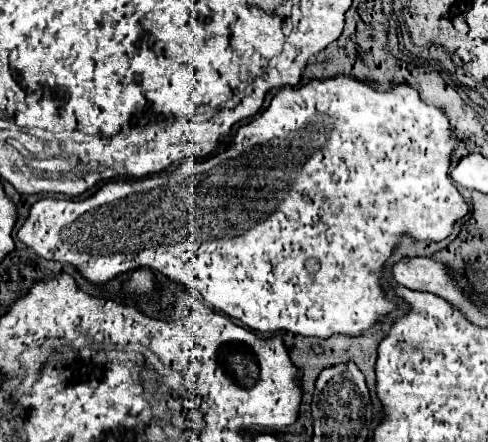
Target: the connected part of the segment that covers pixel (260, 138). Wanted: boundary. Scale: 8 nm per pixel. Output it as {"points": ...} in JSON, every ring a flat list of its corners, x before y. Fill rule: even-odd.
{"points":[[353,76,313,80,305,86,286,86,273,96,270,106,265,111,238,129,232,143,235,154,227,160,214,160,214,156,203,162,187,160,171,172,163,172,143,180,107,182,95,194,79,200,41,198,35,204,31,204,29,214,17,232,17,238,29,248,33,248,41,258,73,264,81,272,81,276,85,276,93,284,105,284,115,274,145,266,151,268,153,272,165,274,169,280,181,282,187,290,199,292,205,298,205,302,211,304,215,310,241,320,247,328,255,332,287,330,303,336,329,338,333,334,357,334,357,332,361,334,371,324,375,324,381,314,387,314,395,308,391,302,385,300,379,288,381,286,379,278,381,278,381,268,387,262,393,248,399,244,401,234,409,234,415,240,437,242,447,238,453,230,453,224,469,212,467,202,463,200,453,180,449,178,449,158,451,152,455,150,455,140,449,128,449,120,443,110,425,104,419,98,417,90,413,90,411,86,395,86,387,92,375,92,369,84,363,84],[311,258,319,262,317,272,309,272,305,266,305,262]]}

